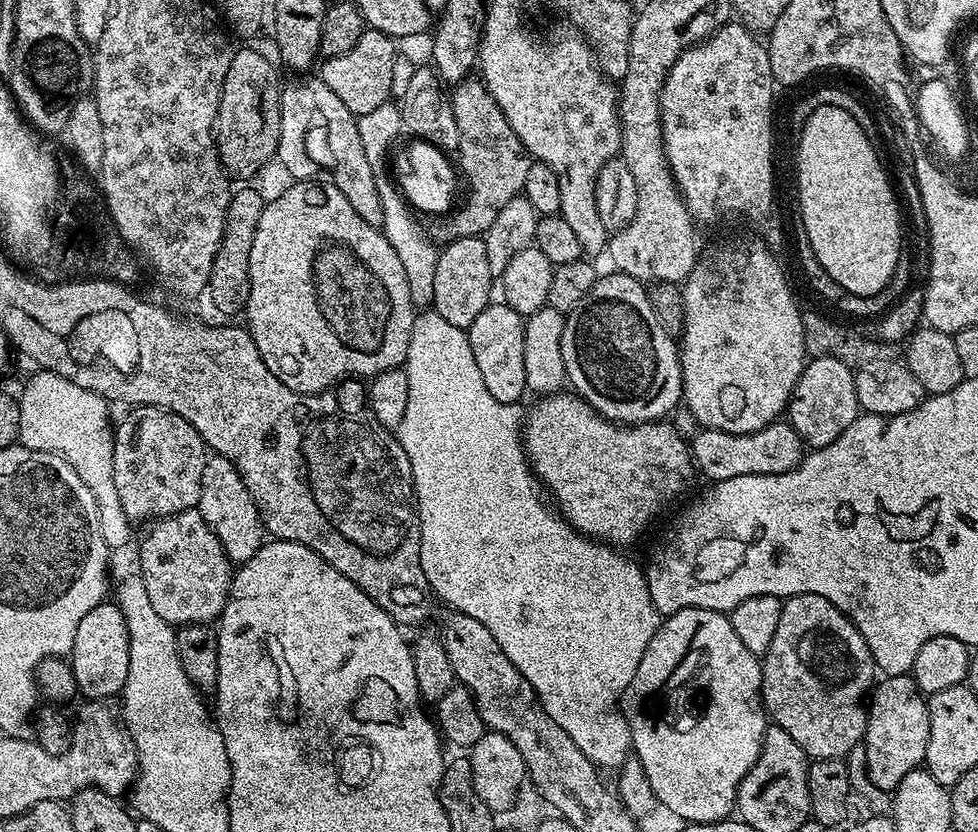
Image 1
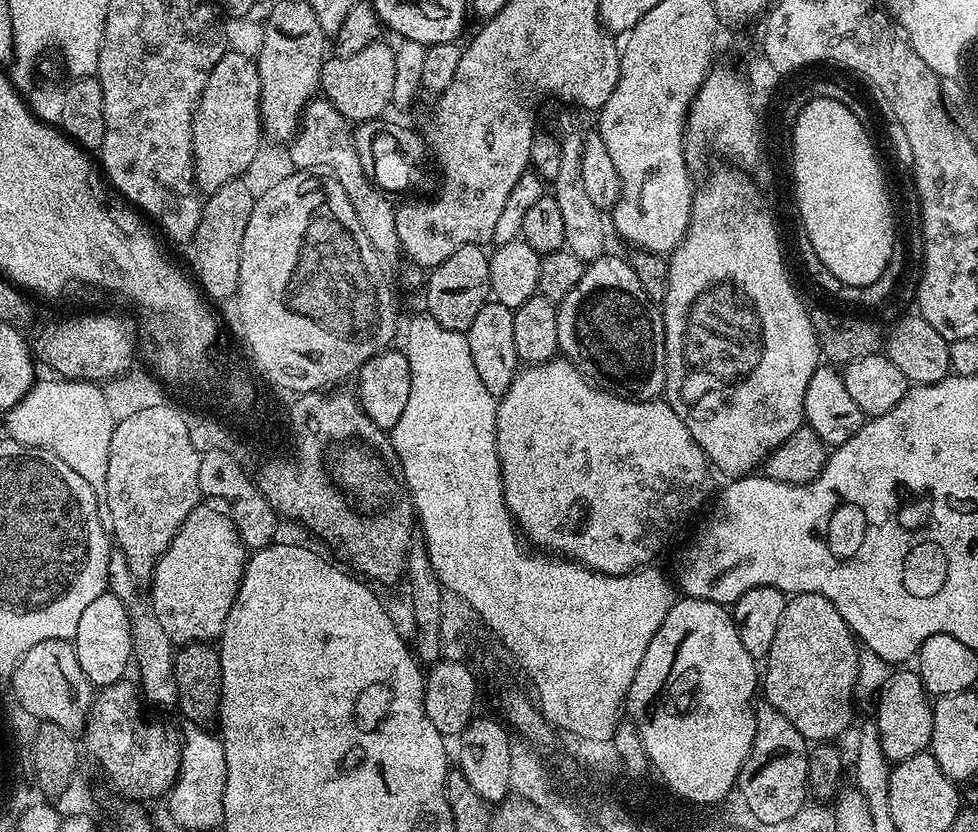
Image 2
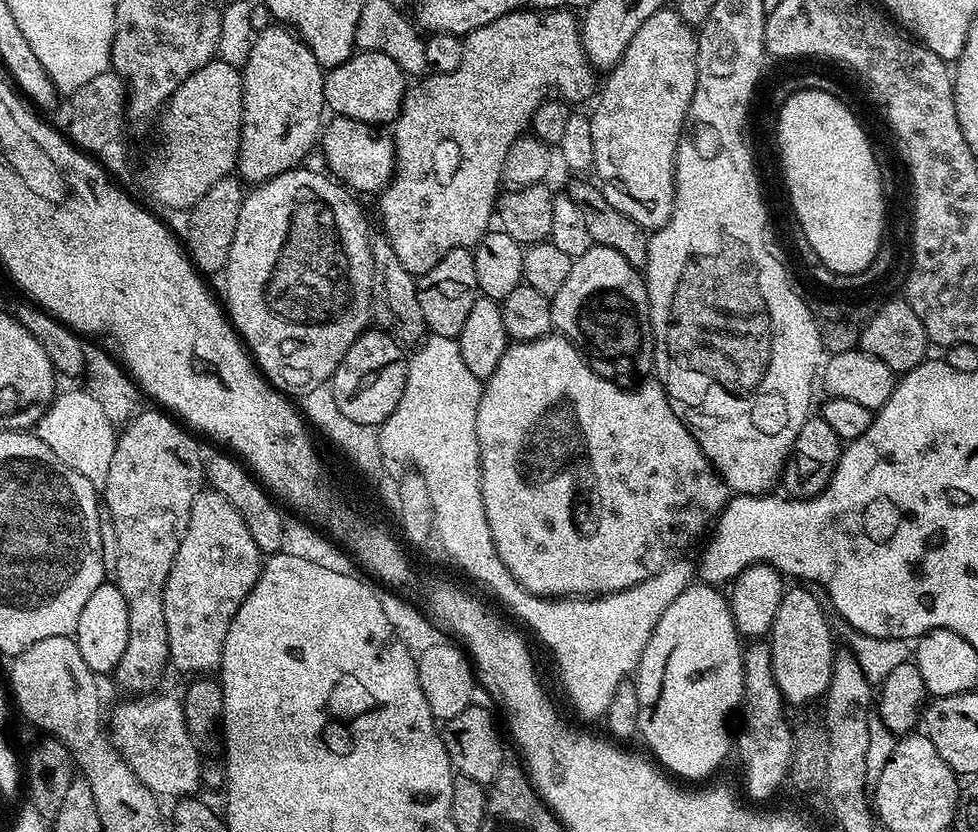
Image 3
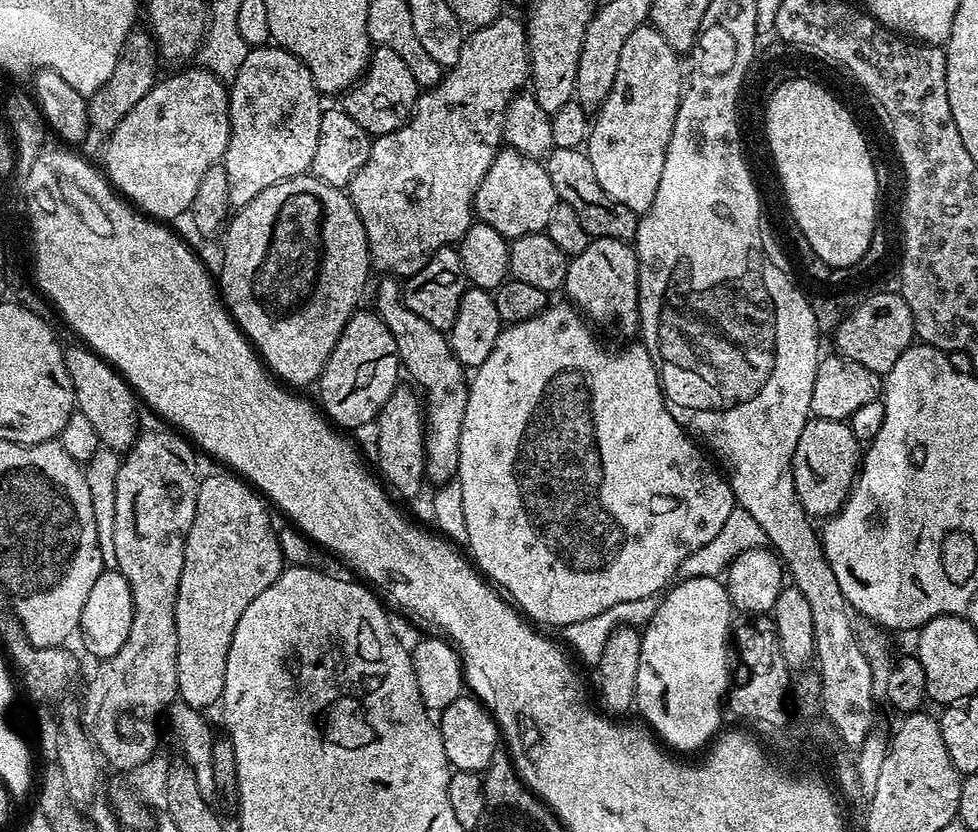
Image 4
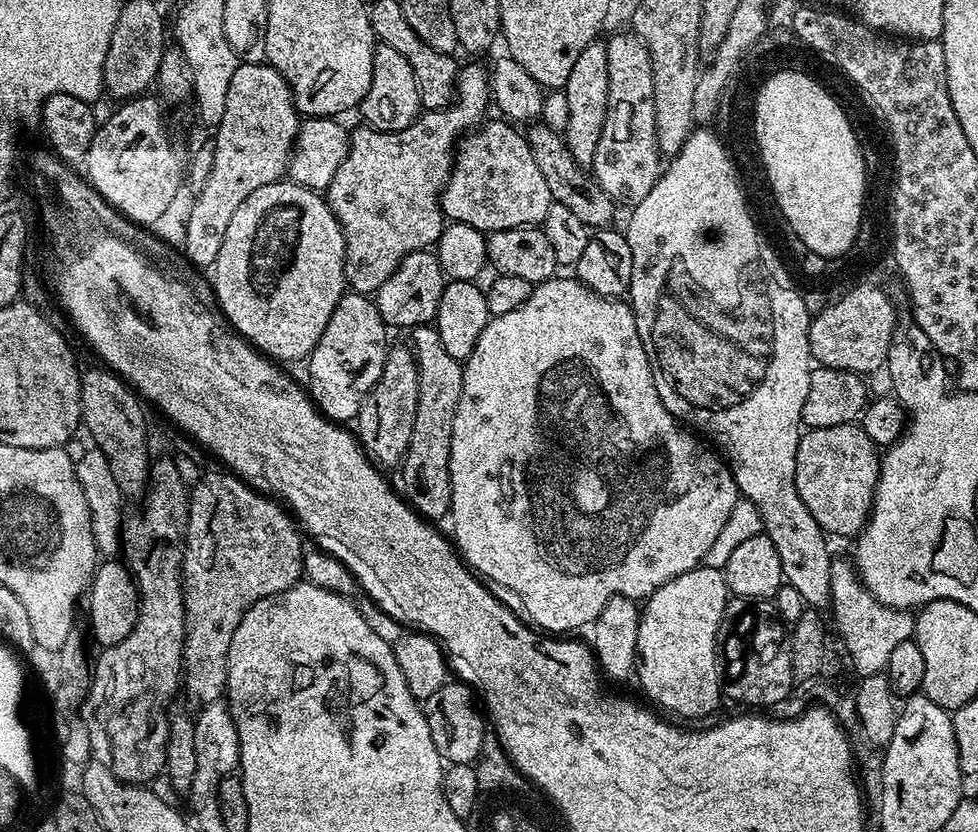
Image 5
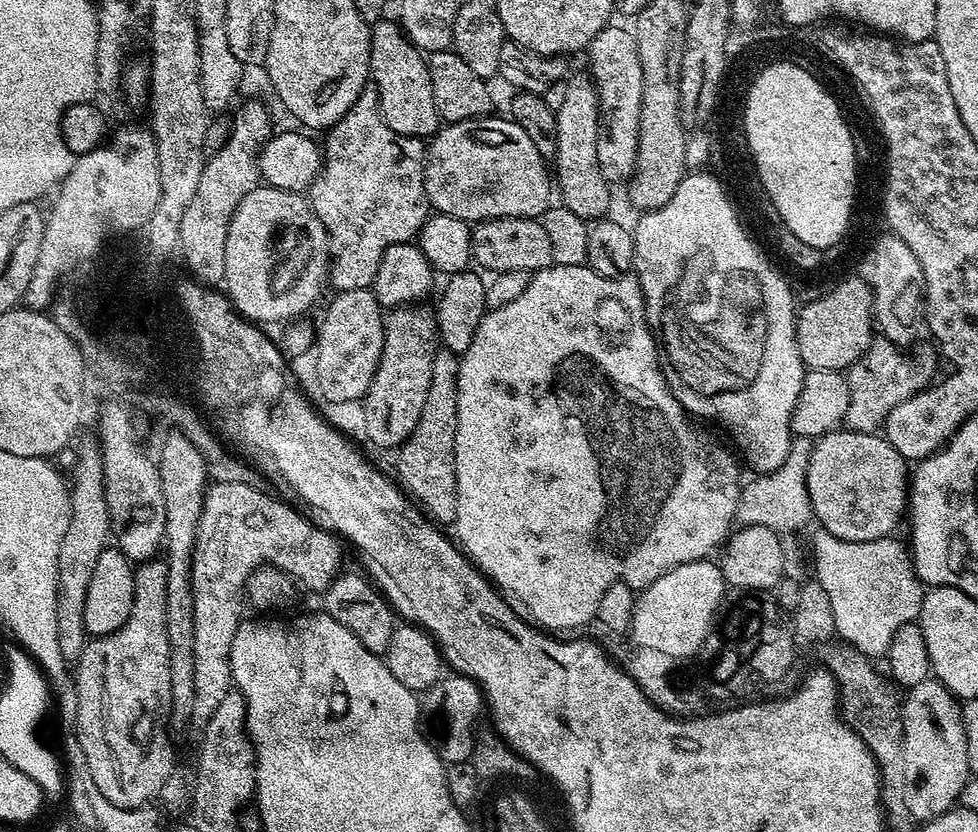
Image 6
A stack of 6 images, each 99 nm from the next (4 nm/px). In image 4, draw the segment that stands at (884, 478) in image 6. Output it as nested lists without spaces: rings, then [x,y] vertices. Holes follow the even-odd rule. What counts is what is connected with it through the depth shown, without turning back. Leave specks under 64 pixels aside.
[[[810,418],[806,426],[802,426],[798,446],[794,446],[792,473],[794,490],[809,516],[827,518],[839,512],[844,505],[844,499],[852,490],[852,483],[856,481],[861,459],[861,441],[854,438],[845,421]]]

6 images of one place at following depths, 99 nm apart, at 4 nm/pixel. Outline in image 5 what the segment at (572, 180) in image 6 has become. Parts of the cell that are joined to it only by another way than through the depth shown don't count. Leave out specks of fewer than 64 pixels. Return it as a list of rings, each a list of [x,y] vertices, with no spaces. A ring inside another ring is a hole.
[[[603,39],[593,40],[586,50],[582,50],[582,54],[578,54],[562,91],[570,105],[570,122],[566,122],[563,138],[578,163],[591,165],[592,156],[598,150],[598,138],[602,138],[602,126],[606,122],[610,98],[610,62],[606,60],[606,43]]]

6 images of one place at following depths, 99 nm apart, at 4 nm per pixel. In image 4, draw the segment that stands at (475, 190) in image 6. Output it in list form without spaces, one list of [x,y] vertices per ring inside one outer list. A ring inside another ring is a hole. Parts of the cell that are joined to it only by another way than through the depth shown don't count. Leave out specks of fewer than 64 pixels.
[[[504,146],[496,153],[490,170],[482,178],[472,207],[479,223],[494,226],[498,234],[513,241],[519,236],[545,231],[557,203],[554,182],[550,182],[550,174],[544,169],[543,163],[537,157],[524,156]]]

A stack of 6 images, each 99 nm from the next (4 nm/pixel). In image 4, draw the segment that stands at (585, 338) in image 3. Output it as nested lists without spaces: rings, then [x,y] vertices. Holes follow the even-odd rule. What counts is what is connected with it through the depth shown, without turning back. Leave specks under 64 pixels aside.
[[[601,236],[589,239],[586,250],[569,259],[562,292],[569,296],[565,297],[589,325],[620,336],[637,335],[640,326],[638,262],[631,243]]]

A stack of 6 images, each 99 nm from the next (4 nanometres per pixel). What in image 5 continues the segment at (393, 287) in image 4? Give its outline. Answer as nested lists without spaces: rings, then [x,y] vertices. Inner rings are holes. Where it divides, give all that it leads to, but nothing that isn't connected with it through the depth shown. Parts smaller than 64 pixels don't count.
[[[421,326],[411,329],[410,347],[416,354],[420,375],[418,410],[414,418],[414,434],[410,438],[408,452],[403,458],[404,492],[407,503],[421,516],[437,522],[452,511],[452,487],[450,486],[450,438],[454,434],[454,414],[458,410],[458,398],[462,398],[462,374],[464,365],[455,360],[442,346],[435,327]]]

